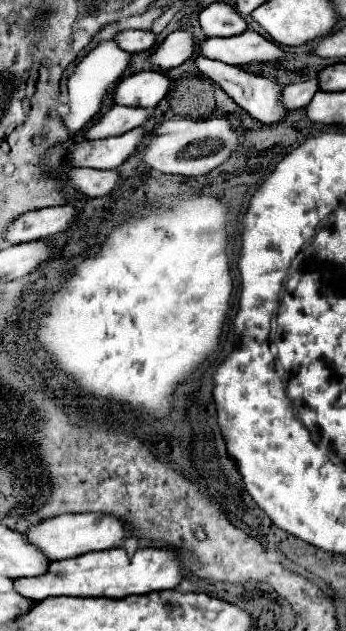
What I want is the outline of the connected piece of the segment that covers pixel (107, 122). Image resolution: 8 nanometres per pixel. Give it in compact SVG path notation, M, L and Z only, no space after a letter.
M111 106L97 122L93 122L89 128L83 130L83 136L87 140L119 136L119 134L125 134L127 130L133 130L133 128L141 126L147 118L149 118L147 108Z

